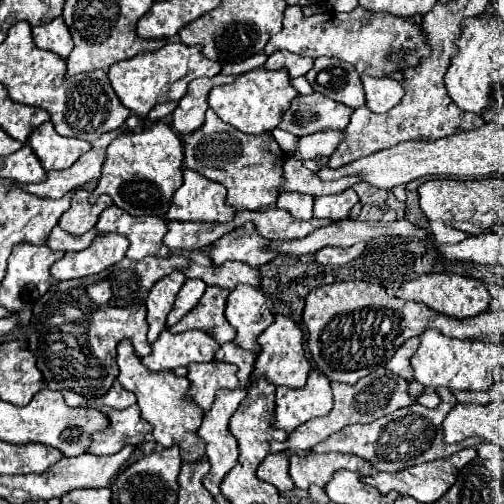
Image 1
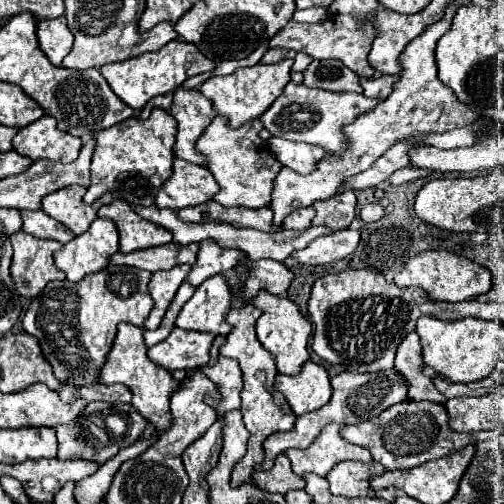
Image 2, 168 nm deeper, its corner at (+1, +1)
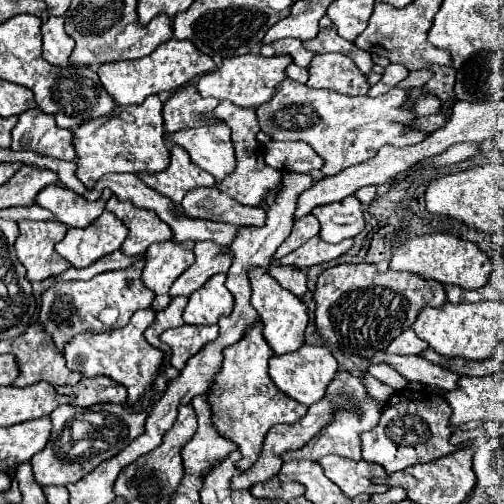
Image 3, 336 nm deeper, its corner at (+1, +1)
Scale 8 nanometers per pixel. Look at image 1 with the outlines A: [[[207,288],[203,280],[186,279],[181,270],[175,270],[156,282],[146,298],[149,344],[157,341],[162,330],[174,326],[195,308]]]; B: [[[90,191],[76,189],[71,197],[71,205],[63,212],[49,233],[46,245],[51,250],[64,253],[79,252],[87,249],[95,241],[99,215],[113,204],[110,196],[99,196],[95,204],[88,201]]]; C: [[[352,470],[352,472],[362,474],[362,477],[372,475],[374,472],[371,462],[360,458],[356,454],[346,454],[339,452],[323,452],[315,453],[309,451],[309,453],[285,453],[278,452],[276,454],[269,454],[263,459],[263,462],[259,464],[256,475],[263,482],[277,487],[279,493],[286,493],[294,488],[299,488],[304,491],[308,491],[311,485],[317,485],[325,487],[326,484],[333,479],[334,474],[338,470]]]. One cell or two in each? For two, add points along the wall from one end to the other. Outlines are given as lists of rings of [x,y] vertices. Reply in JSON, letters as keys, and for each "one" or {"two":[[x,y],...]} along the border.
{"A":{"two":[[186,279],[176,293],[173,305],[166,316],[166,328]]},"B":{"two":[[57,225],[74,235],[80,235],[89,229],[94,229]]},"C":{"two":[[289,454],[287,456],[287,472],[295,487]]}}

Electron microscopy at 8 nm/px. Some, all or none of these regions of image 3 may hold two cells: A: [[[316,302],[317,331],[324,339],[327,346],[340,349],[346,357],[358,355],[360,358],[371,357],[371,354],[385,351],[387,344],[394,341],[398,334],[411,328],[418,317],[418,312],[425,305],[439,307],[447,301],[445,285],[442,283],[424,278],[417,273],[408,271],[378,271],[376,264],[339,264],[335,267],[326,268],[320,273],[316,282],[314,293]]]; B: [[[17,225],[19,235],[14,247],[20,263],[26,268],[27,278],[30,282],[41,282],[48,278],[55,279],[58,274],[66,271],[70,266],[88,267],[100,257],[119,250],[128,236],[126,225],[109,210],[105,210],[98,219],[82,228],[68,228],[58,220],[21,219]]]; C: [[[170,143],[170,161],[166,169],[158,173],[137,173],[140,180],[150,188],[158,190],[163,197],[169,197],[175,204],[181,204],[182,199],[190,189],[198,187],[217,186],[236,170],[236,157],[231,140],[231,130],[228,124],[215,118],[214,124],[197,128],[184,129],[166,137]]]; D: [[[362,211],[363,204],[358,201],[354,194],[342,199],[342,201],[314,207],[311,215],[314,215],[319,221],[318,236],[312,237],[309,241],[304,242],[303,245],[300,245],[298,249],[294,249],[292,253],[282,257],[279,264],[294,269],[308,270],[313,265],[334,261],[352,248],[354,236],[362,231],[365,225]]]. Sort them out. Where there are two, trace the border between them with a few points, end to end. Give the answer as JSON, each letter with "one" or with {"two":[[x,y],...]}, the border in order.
{"A":"one","B":{"two":[[68,228],[54,248],[70,265]]},"C":{"two":[[170,145],[179,144],[198,166],[204,168],[213,177],[216,184]]},"D":{"two":[[318,236],[330,243],[339,242],[345,238],[352,238]]}}

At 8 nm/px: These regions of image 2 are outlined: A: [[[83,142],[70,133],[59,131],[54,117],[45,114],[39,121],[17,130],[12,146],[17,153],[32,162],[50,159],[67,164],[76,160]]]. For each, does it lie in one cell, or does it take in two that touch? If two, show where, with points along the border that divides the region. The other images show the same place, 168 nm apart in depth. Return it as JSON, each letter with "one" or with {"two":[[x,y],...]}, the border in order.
{"A":"one"}

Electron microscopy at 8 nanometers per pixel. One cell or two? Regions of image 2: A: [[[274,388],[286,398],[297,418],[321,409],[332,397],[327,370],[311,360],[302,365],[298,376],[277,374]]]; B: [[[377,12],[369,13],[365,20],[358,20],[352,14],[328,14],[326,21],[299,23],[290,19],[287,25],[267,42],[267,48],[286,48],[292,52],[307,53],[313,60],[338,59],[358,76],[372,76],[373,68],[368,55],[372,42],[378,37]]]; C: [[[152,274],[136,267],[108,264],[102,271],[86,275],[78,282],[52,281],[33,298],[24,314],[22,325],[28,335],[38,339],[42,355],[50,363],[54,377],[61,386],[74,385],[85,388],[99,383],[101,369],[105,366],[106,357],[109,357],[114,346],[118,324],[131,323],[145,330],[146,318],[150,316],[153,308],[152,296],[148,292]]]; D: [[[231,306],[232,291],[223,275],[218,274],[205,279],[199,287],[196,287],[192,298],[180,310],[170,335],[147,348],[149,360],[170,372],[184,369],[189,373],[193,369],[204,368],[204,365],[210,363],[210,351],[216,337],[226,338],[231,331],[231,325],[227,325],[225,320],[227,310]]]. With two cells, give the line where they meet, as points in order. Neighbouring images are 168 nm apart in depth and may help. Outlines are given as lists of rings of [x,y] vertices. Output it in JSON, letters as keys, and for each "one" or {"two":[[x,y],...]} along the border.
{"A":"one","B":"one","C":"one","D":{"two":[[175,327],[178,326],[186,330],[213,332],[216,336]]}}

